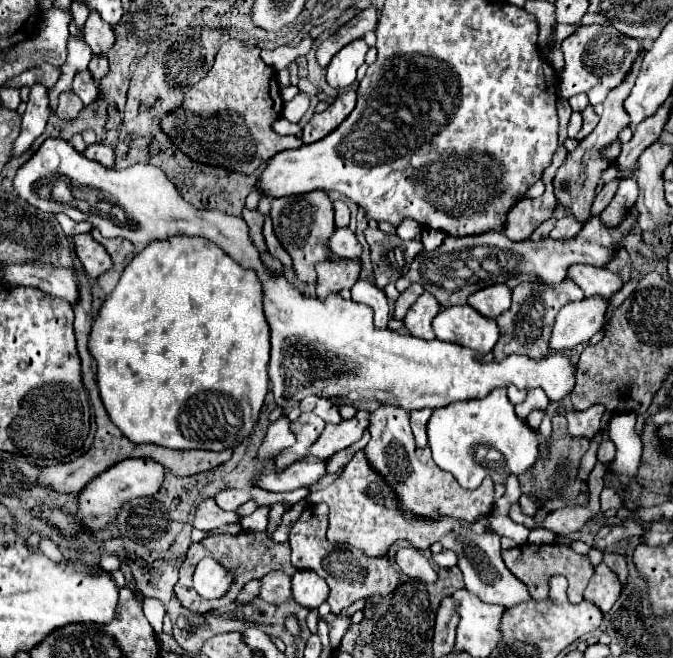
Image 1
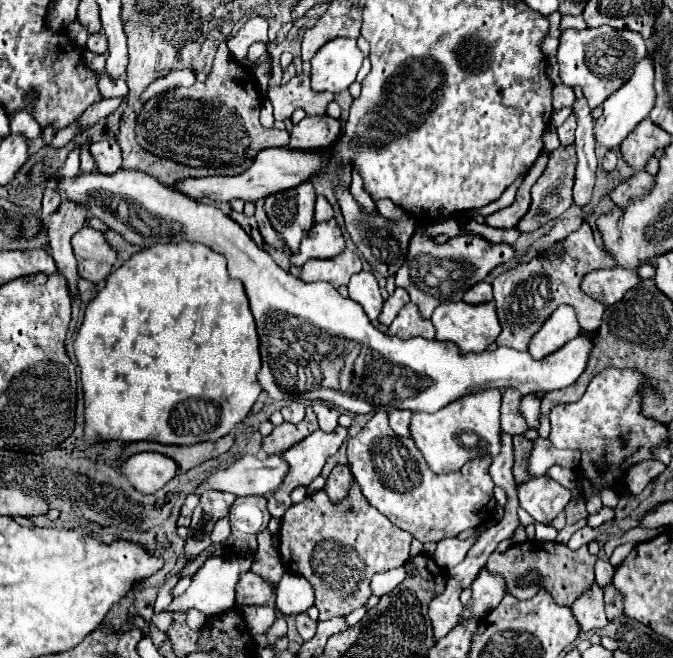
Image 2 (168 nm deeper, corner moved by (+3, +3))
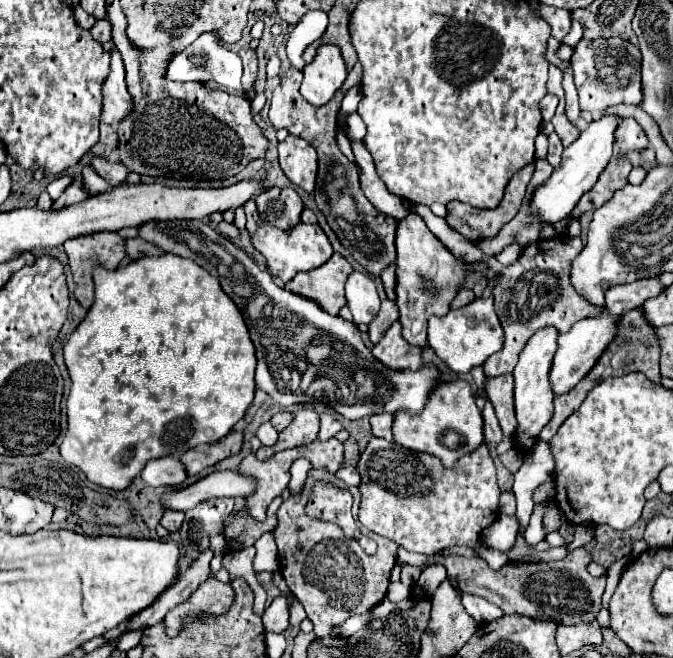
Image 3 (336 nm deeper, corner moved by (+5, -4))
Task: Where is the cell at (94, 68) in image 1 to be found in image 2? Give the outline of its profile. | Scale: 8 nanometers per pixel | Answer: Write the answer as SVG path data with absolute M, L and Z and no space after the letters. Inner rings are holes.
M96 32L96 34L90 34L88 42L86 42L86 48L94 54L106 54L108 46L106 46L106 36L104 32Z

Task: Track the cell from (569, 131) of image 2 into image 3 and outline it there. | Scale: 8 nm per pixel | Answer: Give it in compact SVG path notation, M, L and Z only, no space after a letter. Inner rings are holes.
M550 133L550 149L548 149L548 161L550 161L550 165L552 167L558 167L558 163L560 163L560 157L562 157L562 151L564 151L564 147L562 147L562 141L558 139L558 135L556 133Z

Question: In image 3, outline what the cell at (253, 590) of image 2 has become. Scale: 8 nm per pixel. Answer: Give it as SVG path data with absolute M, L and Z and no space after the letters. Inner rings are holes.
M206 579L188 601L178 605L164 617L166 631L170 637L174 637L178 635L180 623L186 615L198 615L198 613L222 615L230 609L230 603L234 603L234 589L230 587L230 583Z

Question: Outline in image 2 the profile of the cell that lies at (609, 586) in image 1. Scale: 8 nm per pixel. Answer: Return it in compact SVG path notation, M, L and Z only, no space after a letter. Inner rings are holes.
M600 586L590 588L572 604L572 614L580 626L580 632L588 632L592 628L604 628L608 624L606 614L604 614L604 592Z

